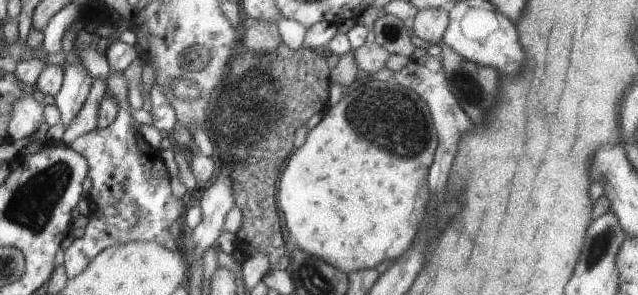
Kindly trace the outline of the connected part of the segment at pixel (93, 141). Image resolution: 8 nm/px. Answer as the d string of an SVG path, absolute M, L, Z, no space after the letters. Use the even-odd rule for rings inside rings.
M108 69L106 86L114 94L117 104L116 118L106 128L94 127L92 130L80 134L78 138L70 143L72 150L81 154L87 160L87 176L90 178L91 188L86 194L88 222L84 227L84 234L80 238L75 238L70 246L63 250L63 270L65 278L74 278L80 274L86 265L98 252L110 246L120 245L124 242L142 241L158 242L160 246L166 246L166 250L177 250L179 241L170 237L168 227L174 220L181 220L182 206L184 199L174 198L170 190L170 179L168 170L160 157L160 148L153 148L142 138L137 123L132 118L132 110L128 106L126 94L128 94L128 82L121 70Z

